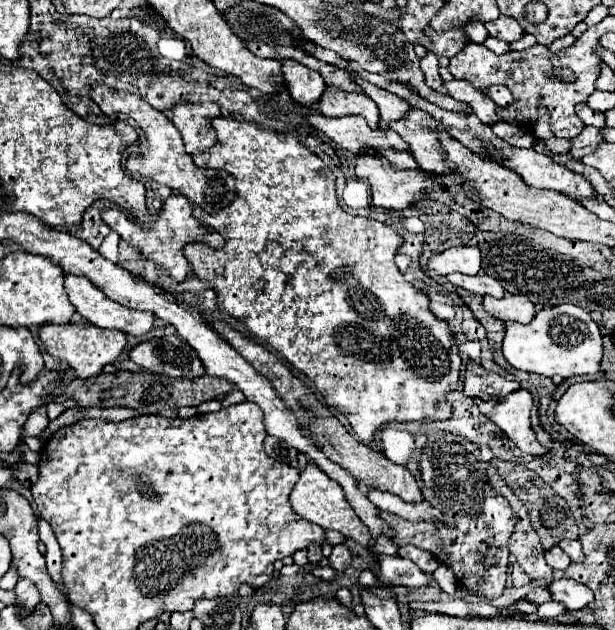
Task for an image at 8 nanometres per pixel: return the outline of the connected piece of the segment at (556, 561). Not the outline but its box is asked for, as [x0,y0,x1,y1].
[545,545,571,571]

